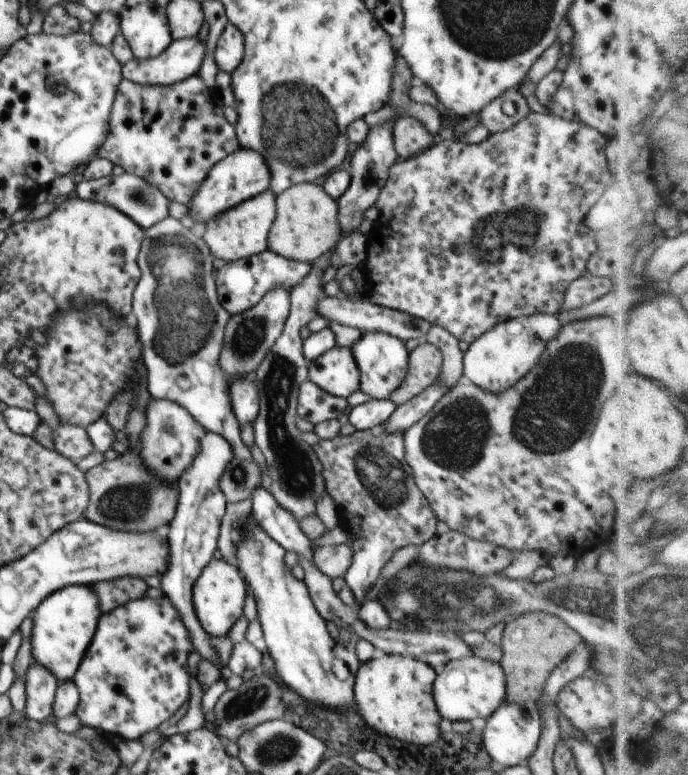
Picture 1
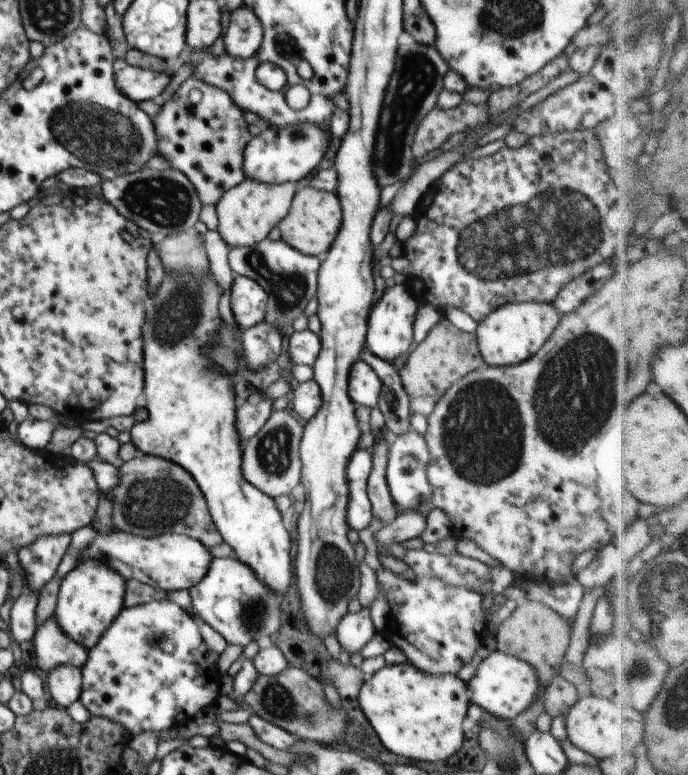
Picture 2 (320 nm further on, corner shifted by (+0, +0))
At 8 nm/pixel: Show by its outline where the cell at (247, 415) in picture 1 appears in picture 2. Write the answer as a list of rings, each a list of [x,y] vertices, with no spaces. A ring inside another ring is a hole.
[[[260,322],[240,334],[243,354],[251,371],[275,362],[282,352],[283,333],[268,322]]]

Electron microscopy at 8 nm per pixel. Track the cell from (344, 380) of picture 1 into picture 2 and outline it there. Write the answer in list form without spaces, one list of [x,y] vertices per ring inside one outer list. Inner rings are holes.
[[[361,360],[353,365],[349,375],[349,396],[356,406],[376,408],[382,388],[380,378],[367,363]]]

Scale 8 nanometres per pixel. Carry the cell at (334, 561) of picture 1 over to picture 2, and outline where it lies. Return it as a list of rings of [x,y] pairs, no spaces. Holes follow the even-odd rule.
[[[408,512],[400,514],[391,523],[388,523],[377,534],[374,540],[384,547],[398,542],[406,542],[419,538],[427,526],[426,514],[420,512]]]

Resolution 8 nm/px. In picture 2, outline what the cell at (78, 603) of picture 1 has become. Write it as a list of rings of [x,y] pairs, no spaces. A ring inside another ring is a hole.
[[[79,560],[79,564],[61,581],[54,620],[64,636],[72,638],[86,650],[92,649],[110,624],[118,617],[124,608],[126,582],[118,572],[108,568],[98,560]]]

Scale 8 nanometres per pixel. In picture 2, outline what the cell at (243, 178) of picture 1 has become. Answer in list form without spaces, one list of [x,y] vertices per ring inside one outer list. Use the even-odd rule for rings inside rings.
[[[300,123],[286,126],[286,128],[264,127],[259,136],[254,136],[242,156],[242,170],[248,180],[258,180],[264,184],[279,184],[284,182],[297,182],[313,175],[324,158],[328,144],[335,145],[331,134],[326,134],[320,126]]]

